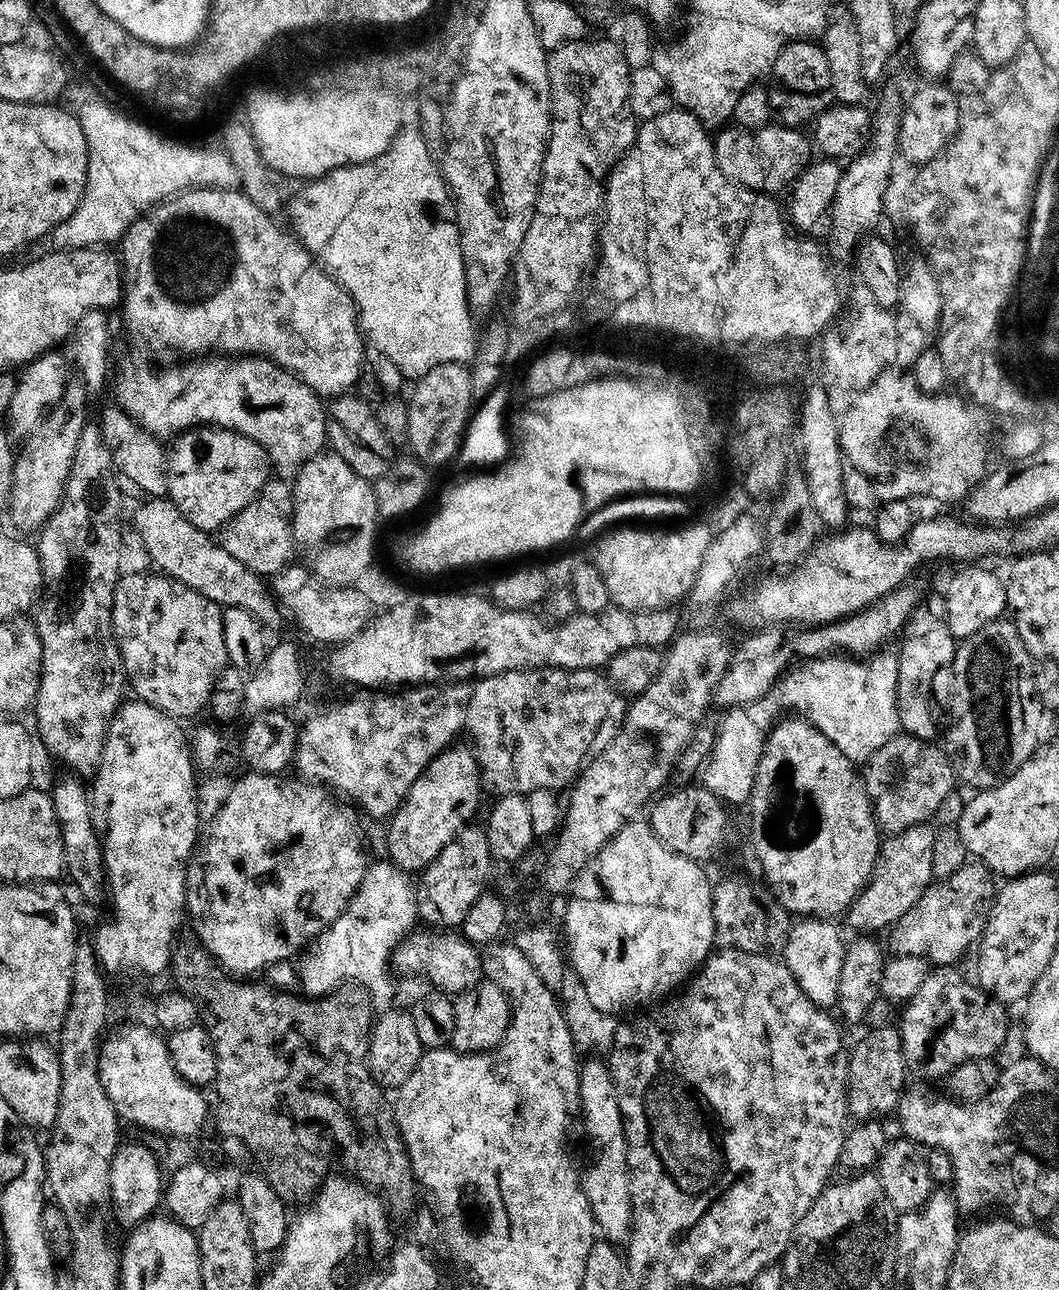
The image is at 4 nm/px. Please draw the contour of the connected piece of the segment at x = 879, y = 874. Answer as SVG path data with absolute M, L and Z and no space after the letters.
M931 823L919 824L891 833L881 843L872 877L846 913L849 926L856 928L852 930L860 934L876 934L879 933L879 928L891 929L896 920L902 918L902 914L906 914L906 910L910 910L910 906L914 906L918 898L922 898L922 894L934 880L930 861L936 834L937 829Z

